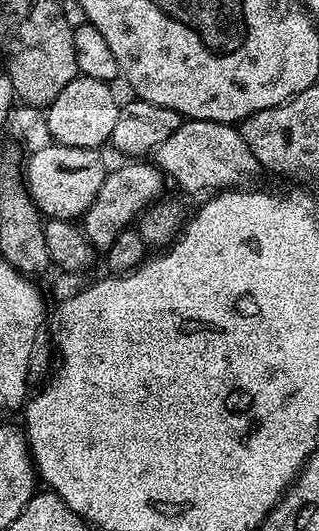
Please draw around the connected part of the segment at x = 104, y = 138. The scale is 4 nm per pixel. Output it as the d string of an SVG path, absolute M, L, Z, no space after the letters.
M78 74L76 79L71 80L51 101L44 112L44 130L49 131L49 139L59 145L68 147L92 147L101 149L112 140L115 129L115 117L119 106L119 99L113 96L114 88L103 81L95 81L91 77Z

